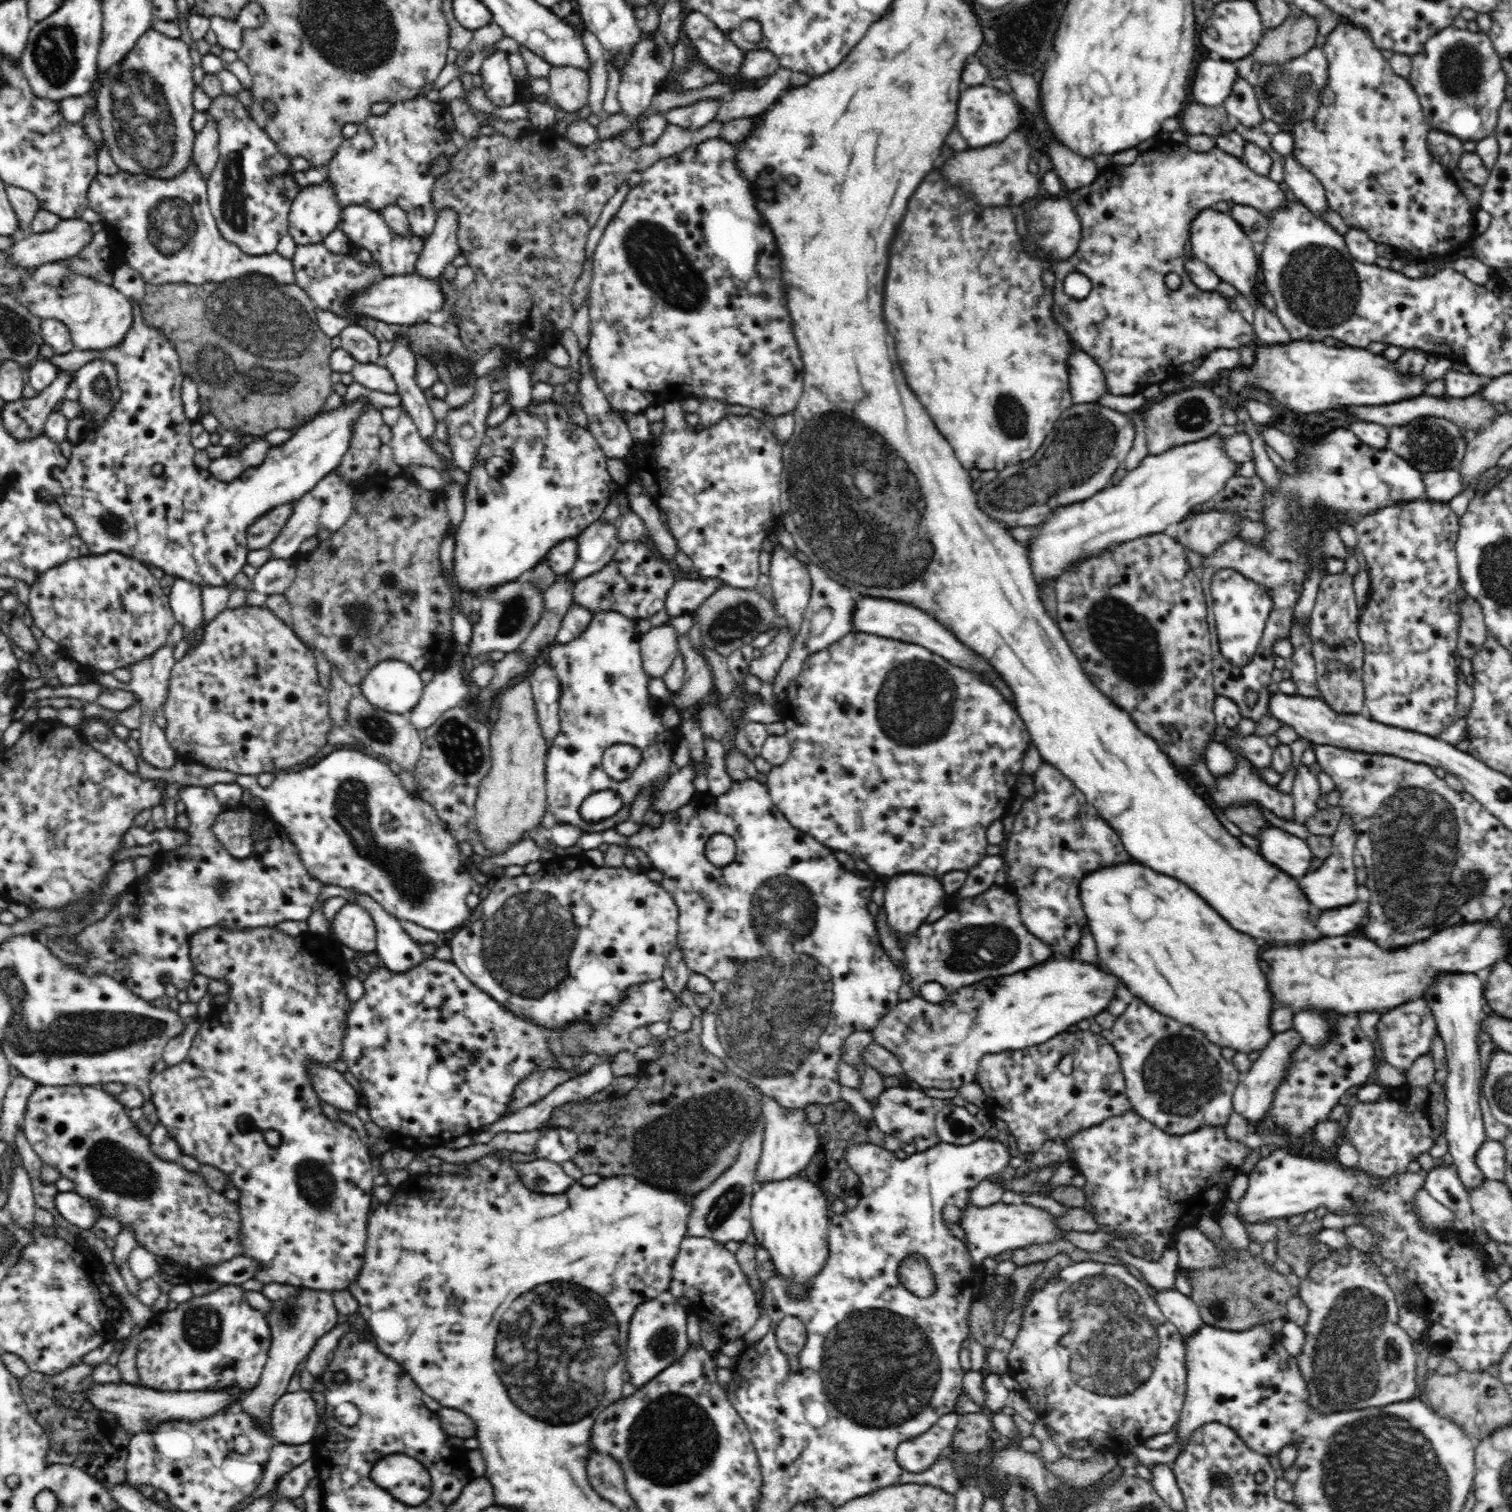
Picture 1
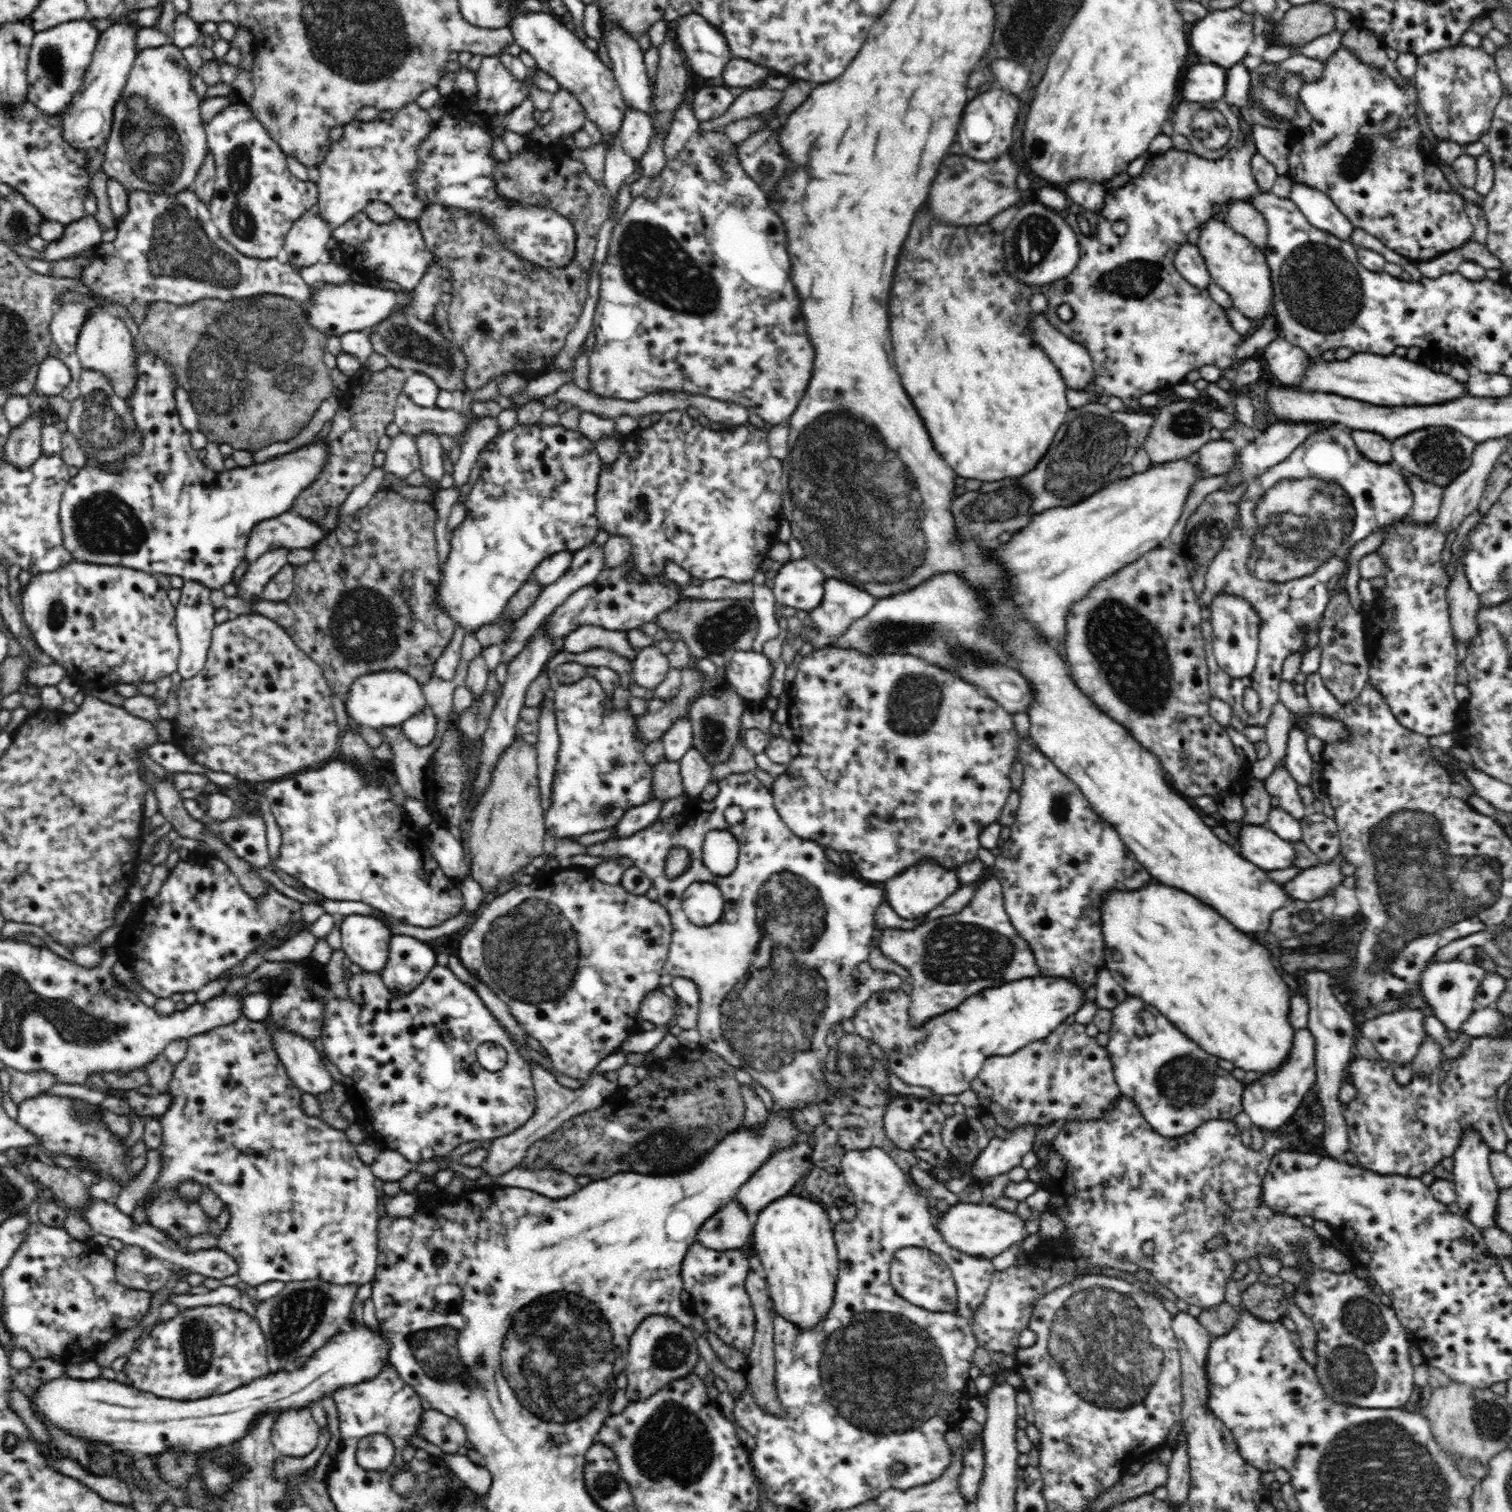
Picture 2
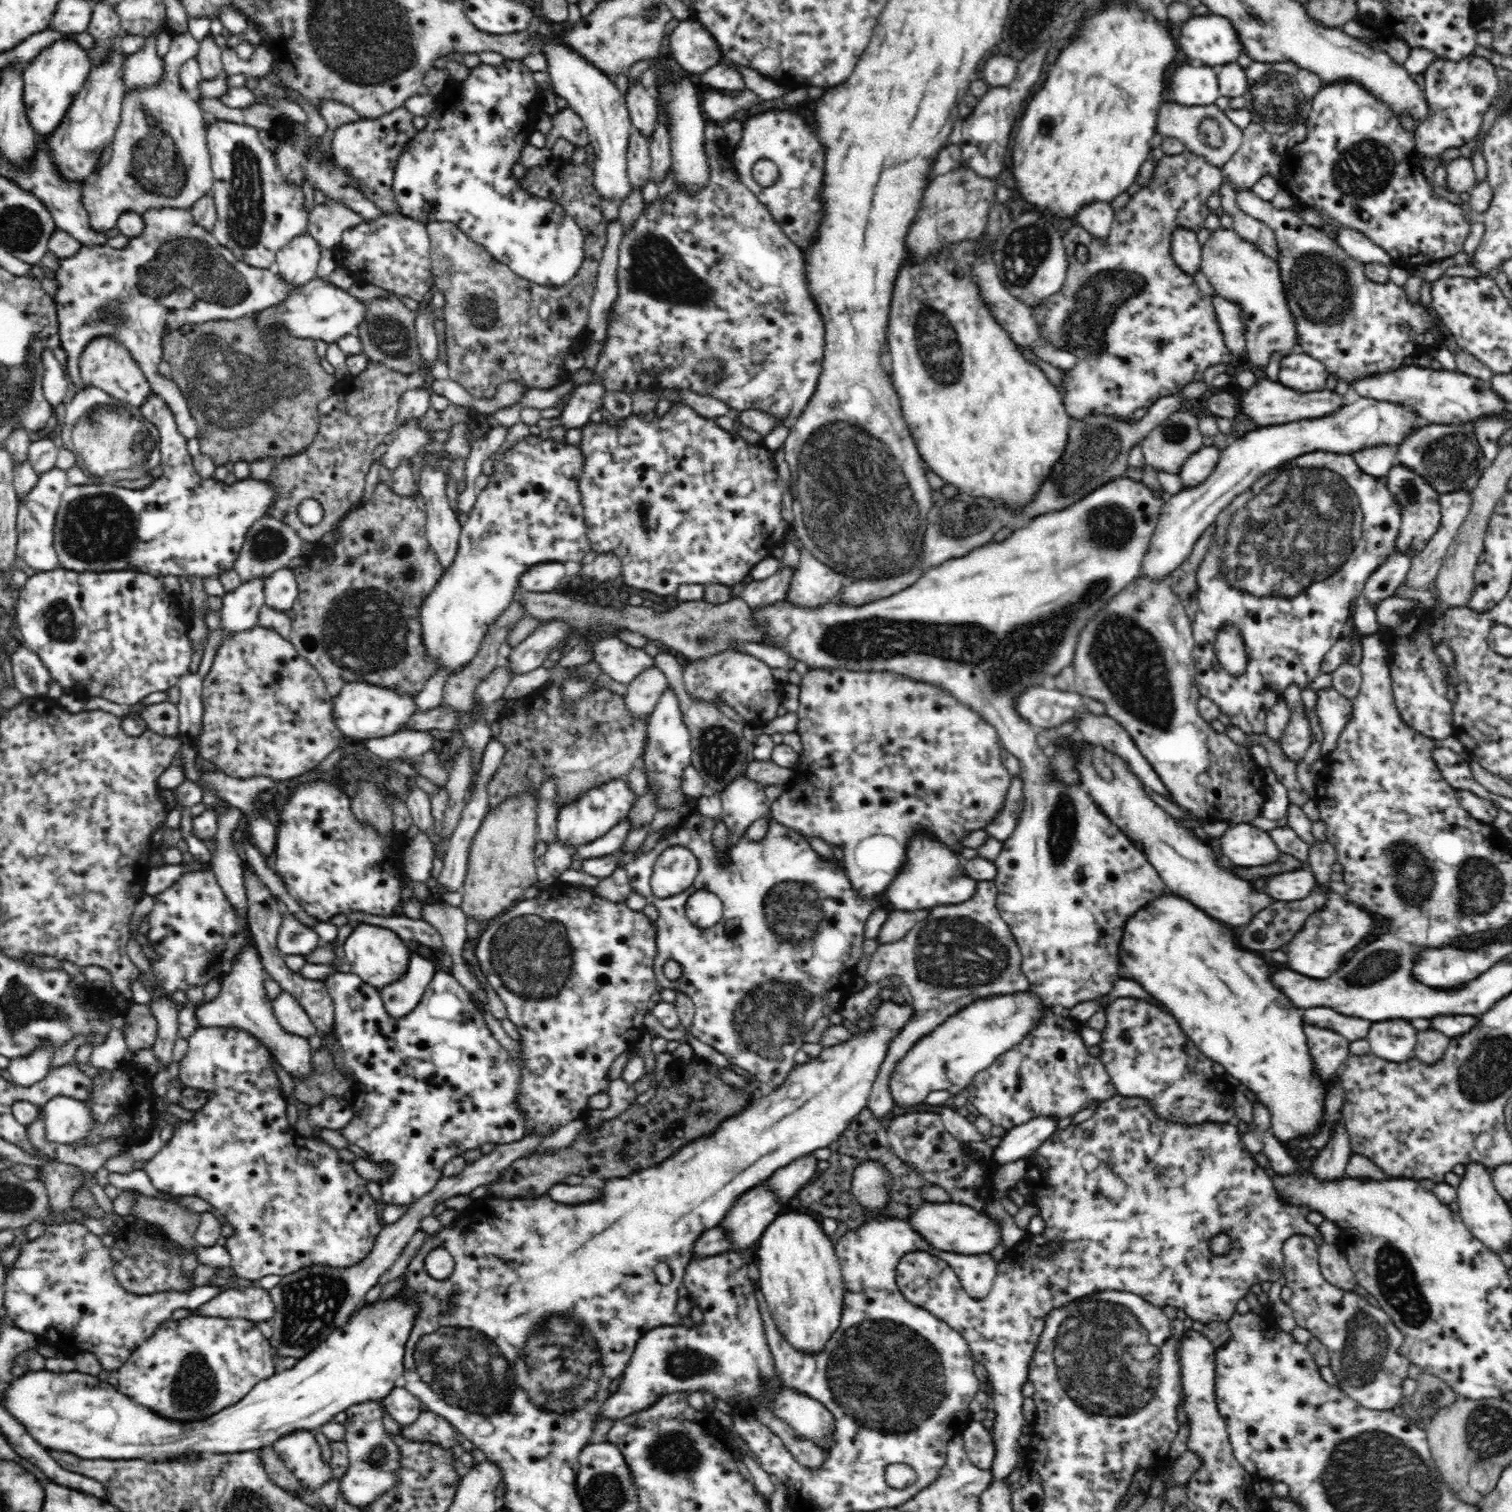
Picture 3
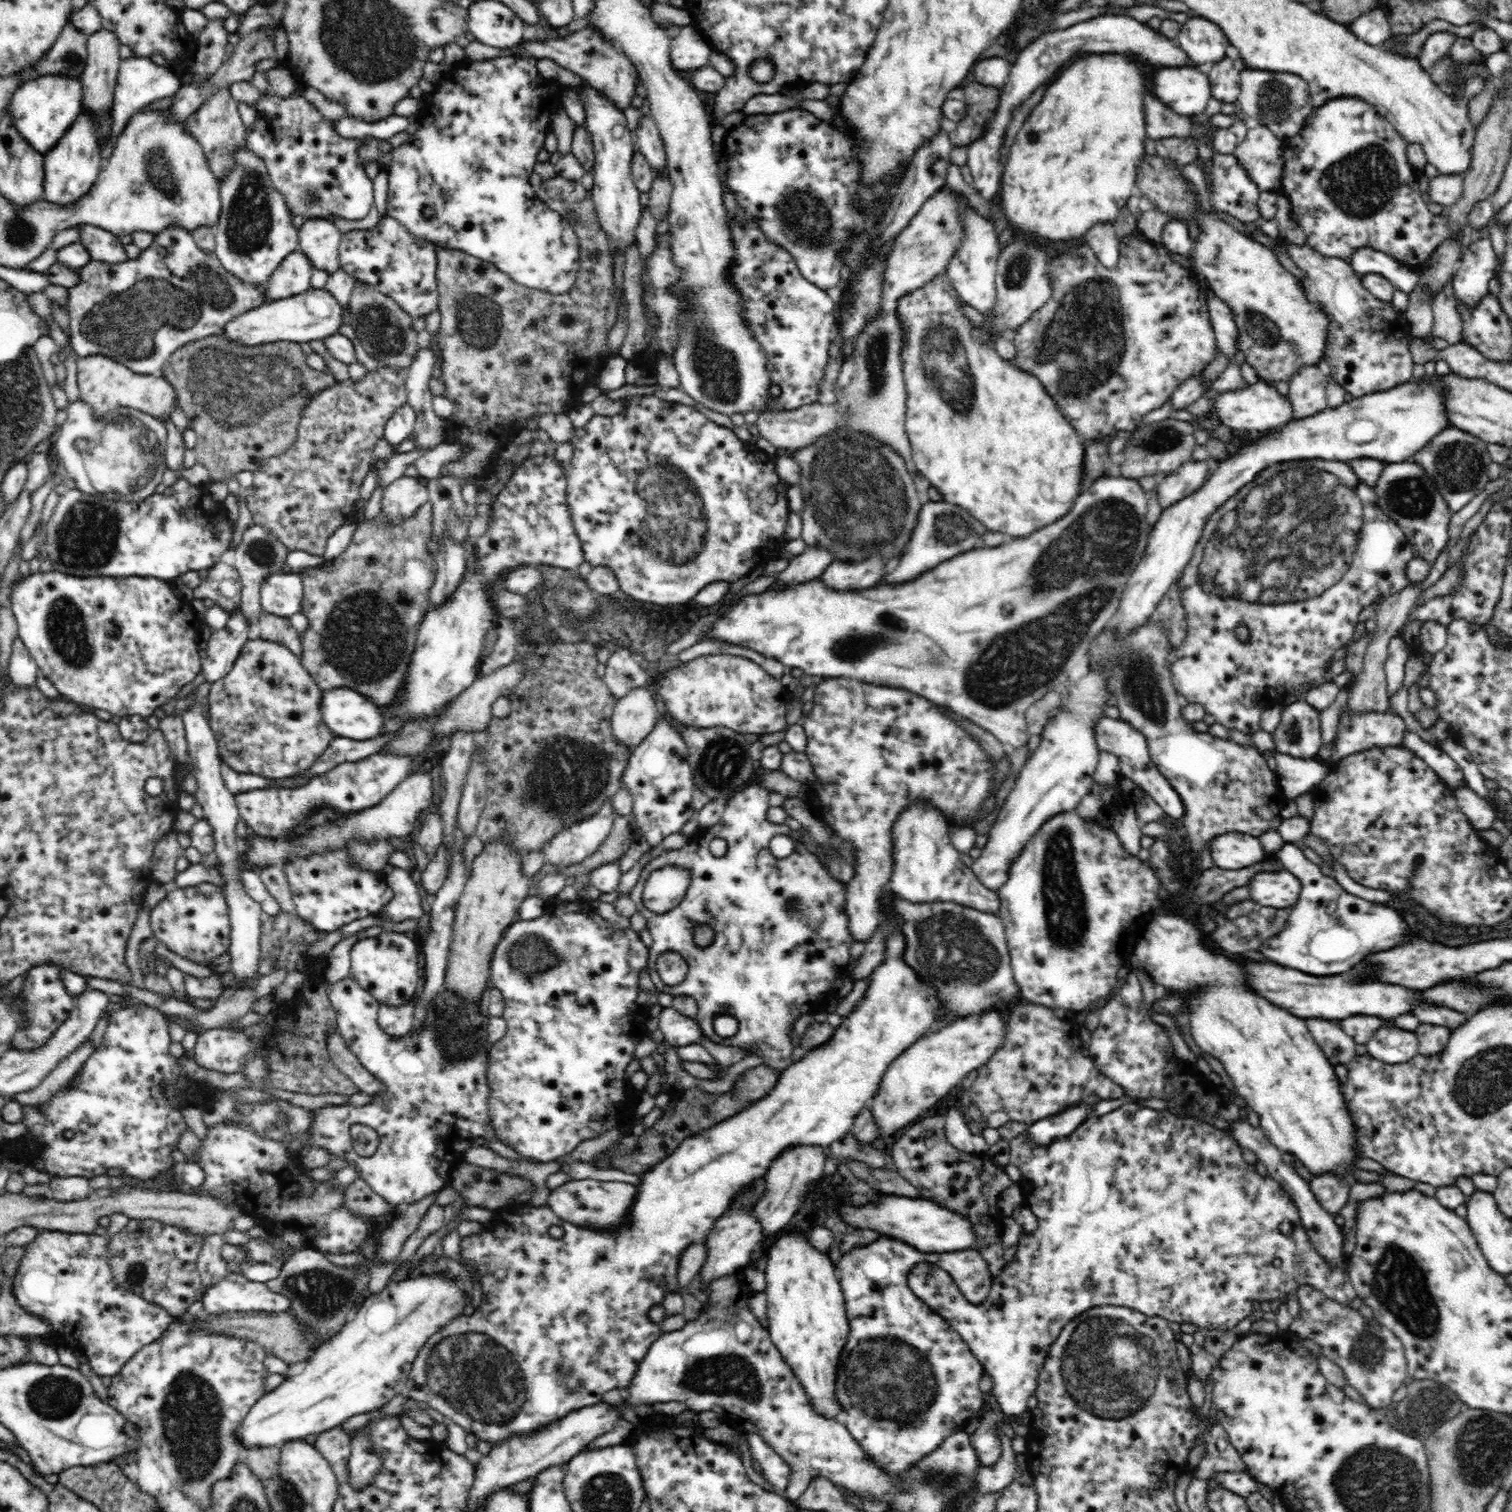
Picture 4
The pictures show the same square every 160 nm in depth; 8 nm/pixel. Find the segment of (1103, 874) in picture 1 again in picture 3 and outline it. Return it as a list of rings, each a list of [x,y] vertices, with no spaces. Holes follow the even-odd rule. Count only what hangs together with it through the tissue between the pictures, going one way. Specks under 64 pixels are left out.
[[[1176,894],[1152,901],[1122,926],[1120,964],[1127,972],[1122,978],[1134,980],[1160,1001],[1200,1052],[1222,1064],[1226,1075],[1233,1076],[1254,1092],[1257,1101],[1270,1109],[1270,1132],[1278,1141],[1284,1144],[1295,1138],[1315,1137],[1325,1124],[1324,1103],[1330,1082],[1322,1081],[1316,1073],[1302,1026],[1302,1012],[1272,986],[1270,966],[1254,952],[1242,950],[1234,934],[1220,922]]]

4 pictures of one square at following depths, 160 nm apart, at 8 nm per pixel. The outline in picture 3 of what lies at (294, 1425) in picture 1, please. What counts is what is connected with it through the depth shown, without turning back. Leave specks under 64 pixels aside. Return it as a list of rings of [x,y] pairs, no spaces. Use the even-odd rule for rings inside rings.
[[[296,1430],[271,1445],[288,1470],[301,1480],[301,1488],[310,1494],[334,1478],[330,1465],[322,1461],[322,1448],[314,1435],[314,1431]]]

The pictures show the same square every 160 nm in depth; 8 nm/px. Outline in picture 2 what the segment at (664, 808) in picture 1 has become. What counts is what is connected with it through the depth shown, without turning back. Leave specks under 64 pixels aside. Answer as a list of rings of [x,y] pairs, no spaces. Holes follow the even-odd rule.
[[[652,798],[640,806],[634,806],[618,821],[615,828],[615,838],[632,836],[639,830],[648,828],[656,822],[664,800]]]

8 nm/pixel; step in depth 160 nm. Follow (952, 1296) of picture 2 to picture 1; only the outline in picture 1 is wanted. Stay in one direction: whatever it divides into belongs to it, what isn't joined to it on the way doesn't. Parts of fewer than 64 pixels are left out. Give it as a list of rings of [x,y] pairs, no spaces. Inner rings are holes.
[[[916,1253],[906,1257],[899,1266],[899,1281],[920,1298],[928,1298],[936,1290],[936,1279],[928,1265],[928,1259]]]

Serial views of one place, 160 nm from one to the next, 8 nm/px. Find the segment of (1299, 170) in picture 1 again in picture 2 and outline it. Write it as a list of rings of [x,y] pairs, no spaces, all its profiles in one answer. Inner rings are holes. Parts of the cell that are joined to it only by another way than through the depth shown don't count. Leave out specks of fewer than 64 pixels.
[[[1293,182],[1289,199],[1304,214],[1310,225],[1346,242],[1351,240],[1355,227],[1324,192]]]

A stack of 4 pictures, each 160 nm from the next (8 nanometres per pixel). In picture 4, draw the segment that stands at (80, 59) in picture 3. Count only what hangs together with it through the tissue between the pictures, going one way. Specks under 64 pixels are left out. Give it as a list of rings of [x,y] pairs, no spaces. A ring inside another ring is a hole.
[[[44,74],[40,78],[24,81],[14,92],[7,106],[9,117],[20,133],[20,136],[40,155],[44,156],[50,151],[56,142],[66,134],[72,122],[76,122],[80,110],[82,110],[83,87],[80,78],[68,78],[64,74]]]

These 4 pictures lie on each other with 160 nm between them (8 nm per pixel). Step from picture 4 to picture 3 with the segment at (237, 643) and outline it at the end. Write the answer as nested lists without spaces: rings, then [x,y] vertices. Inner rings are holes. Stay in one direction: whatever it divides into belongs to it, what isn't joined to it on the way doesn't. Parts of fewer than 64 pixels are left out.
[[[252,578],[242,582],[234,592],[223,596],[221,627],[225,635],[252,630],[258,626],[260,609],[265,605],[263,593],[264,578]]]

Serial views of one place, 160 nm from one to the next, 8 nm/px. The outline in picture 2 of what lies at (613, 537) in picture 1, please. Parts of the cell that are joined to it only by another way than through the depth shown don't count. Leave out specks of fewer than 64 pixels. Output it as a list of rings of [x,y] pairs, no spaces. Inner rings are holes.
[[[590,542],[588,546],[580,548],[573,553],[573,559],[571,560],[570,568],[562,575],[554,584],[550,584],[542,588],[538,598],[534,601],[534,604],[526,610],[526,612],[515,622],[516,628],[512,633],[512,638],[508,640],[508,644],[500,645],[502,650],[502,656],[504,663],[508,666],[510,662],[514,661],[518,654],[521,654],[525,647],[529,644],[531,637],[539,630],[544,620],[547,620],[547,616],[550,616],[554,612],[555,608],[558,608],[572,593],[576,592],[579,588],[590,584],[596,580],[596,577],[604,570],[605,560],[603,555],[603,547],[598,547]]]

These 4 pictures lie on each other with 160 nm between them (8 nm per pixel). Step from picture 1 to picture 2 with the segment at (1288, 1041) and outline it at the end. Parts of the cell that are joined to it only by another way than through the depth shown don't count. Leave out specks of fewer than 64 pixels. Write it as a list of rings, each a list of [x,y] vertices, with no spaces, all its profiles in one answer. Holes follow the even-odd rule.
[[[1298,1029],[1294,1032],[1292,1050],[1290,1056],[1284,1060],[1284,1064],[1268,1074],[1262,1074],[1252,1084],[1244,1084],[1241,1095],[1243,1111],[1250,1117],[1252,1124],[1261,1130],[1270,1133],[1270,1128],[1279,1128],[1289,1120],[1294,1112],[1301,1106],[1302,1098],[1316,1082],[1316,1039],[1312,1037],[1310,1030]]]

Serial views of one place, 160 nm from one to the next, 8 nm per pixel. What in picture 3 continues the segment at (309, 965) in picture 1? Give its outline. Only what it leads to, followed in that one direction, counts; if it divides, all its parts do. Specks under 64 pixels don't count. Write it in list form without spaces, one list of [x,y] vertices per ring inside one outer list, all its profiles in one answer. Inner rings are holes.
[[[200,1027],[187,1038],[187,1041],[188,1052],[179,1062],[178,1081],[184,1088],[206,1090],[211,1094],[211,1097],[201,1110],[193,1111],[195,1116],[191,1121],[179,1120],[174,1124],[174,1136],[167,1144],[154,1143],[154,1146],[151,1147],[153,1155],[150,1155],[150,1160],[146,1162],[146,1167],[143,1170],[150,1177],[154,1188],[174,1197],[188,1196],[188,1194],[199,1196],[224,1214],[228,1224],[235,1230],[235,1234],[227,1238],[225,1248],[232,1257],[231,1266],[235,1270],[236,1279],[242,1283],[256,1282],[259,1278],[269,1274],[283,1277],[310,1265],[325,1265],[328,1268],[343,1269],[363,1261],[370,1250],[374,1248],[374,1242],[376,1242],[380,1229],[383,1228],[383,1225],[378,1221],[378,1213],[382,1205],[368,1194],[368,1181],[362,1179],[354,1171],[352,1162],[340,1161],[338,1151],[324,1143],[317,1134],[311,1138],[305,1138],[290,1126],[287,1117],[287,1101],[280,1094],[282,1089],[273,1069],[271,1060],[274,1057],[268,1051],[269,1048],[248,1031],[236,1027]]]

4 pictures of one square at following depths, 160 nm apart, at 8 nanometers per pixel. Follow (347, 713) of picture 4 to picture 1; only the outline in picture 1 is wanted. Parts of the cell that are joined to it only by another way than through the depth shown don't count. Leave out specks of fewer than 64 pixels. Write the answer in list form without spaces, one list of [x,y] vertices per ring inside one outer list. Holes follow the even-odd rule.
[[[388,660],[374,666],[358,686],[372,707],[404,714],[418,705],[426,685],[412,666]]]

